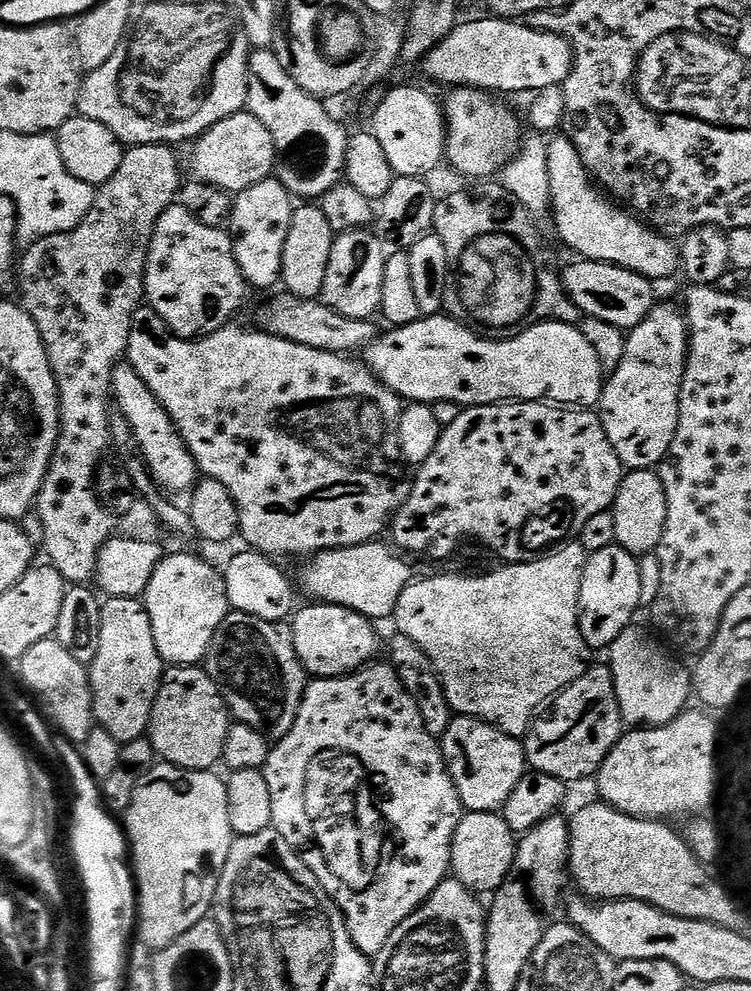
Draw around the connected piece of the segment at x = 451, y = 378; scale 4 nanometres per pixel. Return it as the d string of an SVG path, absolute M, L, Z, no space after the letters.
M447 314L439 316L426 316L418 322L410 322L410 326L401 328L392 328L388 333L381 335L372 341L367 348L363 349L362 360L372 369L372 373L379 378L388 389L396 393L404 402L415 402L417 404L433 405L443 400L452 400L461 406L475 406L477 404L499 404L501 402L555 402L560 406L575 406L580 410L592 410L600 403L600 395L604 392L606 383L606 373L604 367L600 364L598 354L594 346L582 334L579 327L575 324L564 324L561 320L546 320L543 324L535 324L532 328L527 328L522 334L518 334L513 340L487 340L486 337L478 335L475 330L466 324L461 324L458 320L453 320Z

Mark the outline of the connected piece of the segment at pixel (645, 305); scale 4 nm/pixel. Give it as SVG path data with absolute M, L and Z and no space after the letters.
M583 258L575 261L568 269L563 269L562 279L564 291L570 299L580 307L581 312L586 316L602 318L602 322L610 322L610 326L618 326L625 330L637 328L638 325L650 314L650 310L655 308L658 297L654 289L653 281L647 276L638 274L629 268L619 268L616 264L604 264L601 260L586 260Z

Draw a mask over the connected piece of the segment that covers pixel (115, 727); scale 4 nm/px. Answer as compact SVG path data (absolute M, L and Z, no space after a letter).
M114 596L103 601L102 626L98 634L98 654L88 668L92 687L92 715L121 745L141 739L147 733L160 680L166 671L164 660L154 646L150 614L137 598Z

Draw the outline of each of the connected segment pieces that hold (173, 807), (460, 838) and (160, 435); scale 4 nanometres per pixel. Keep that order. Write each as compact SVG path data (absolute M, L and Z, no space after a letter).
M157 762L137 779L134 798L122 824L130 845L130 859L136 863L136 884L140 887L140 940L151 950L170 946L212 911L218 878L226 866L226 858L230 858L234 839L228 809L228 786L216 774L212 770L199 772Z
M467 811L454 834L451 871L455 879L463 882L473 892L495 893L504 884L513 868L517 843L516 834L510 830L503 815L494 812Z
M121 362L112 371L112 395L115 405L117 403L120 406L119 413L124 415L130 424L139 452L144 456L156 484L169 493L170 491L191 493L198 483L196 459L190 454L184 439L178 434L170 414L166 414L158 398L154 398L150 386L142 382L142 378L136 373L132 364Z

